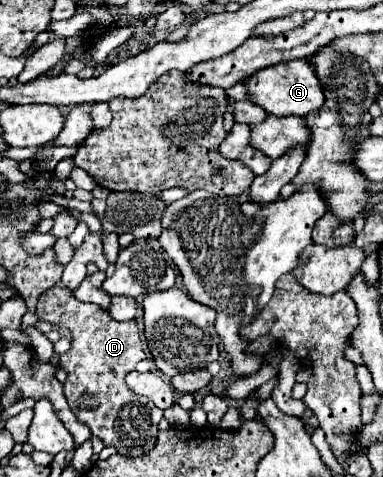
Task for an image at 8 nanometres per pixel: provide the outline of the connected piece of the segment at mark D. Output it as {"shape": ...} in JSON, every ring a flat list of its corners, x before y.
{"shape":[[52,286,46,290,38,300,36,316,38,320,64,326,72,334,72,348,66,354,60,354,58,360,60,368,68,372,64,394,76,418,92,430,92,436,102,438,106,446,116,446,124,456,140,456,152,450,162,410,148,398,132,394,124,382,126,374,146,358,136,320,116,322,100,306,72,298,72,292,66,286]]}

